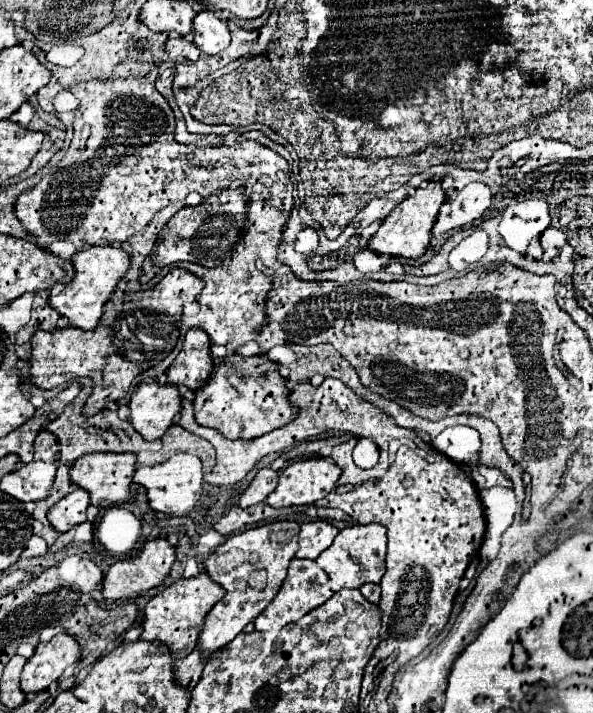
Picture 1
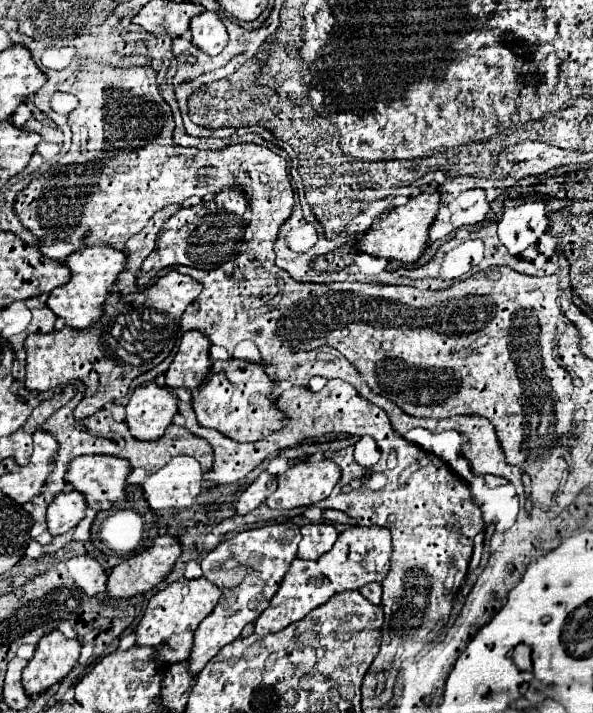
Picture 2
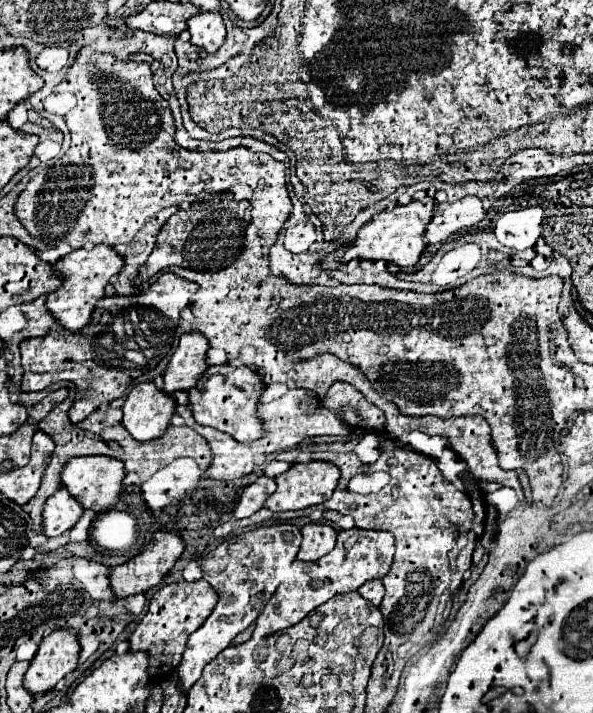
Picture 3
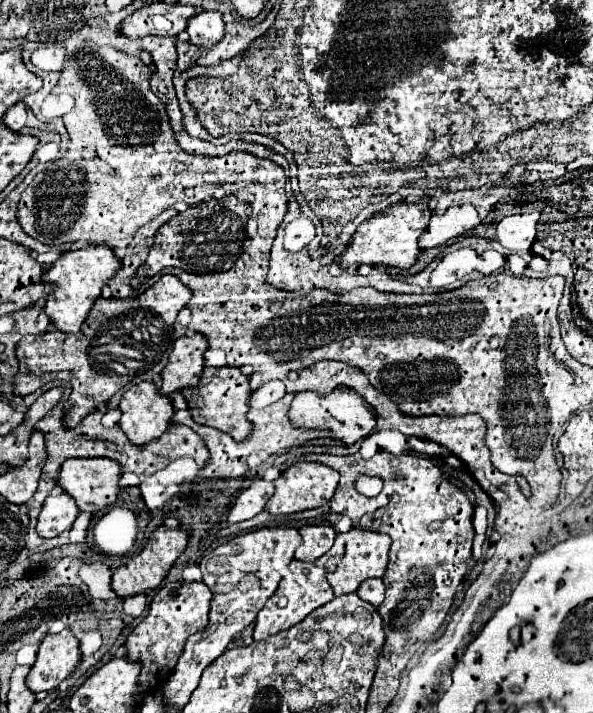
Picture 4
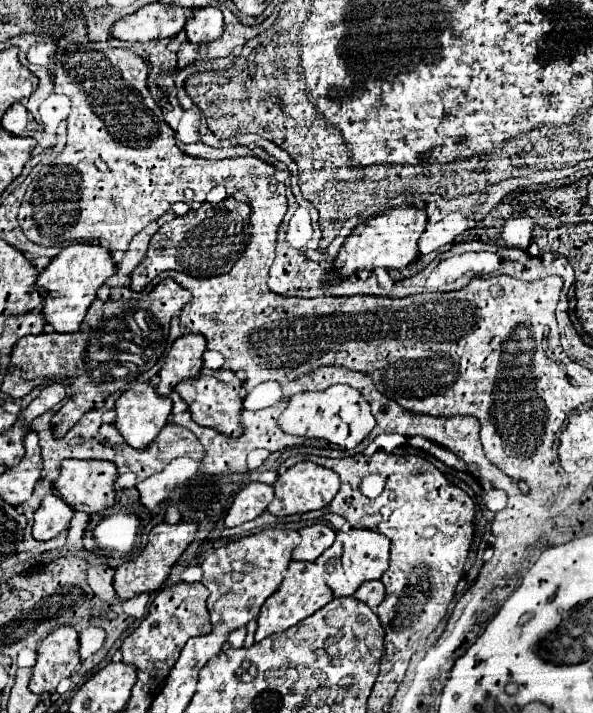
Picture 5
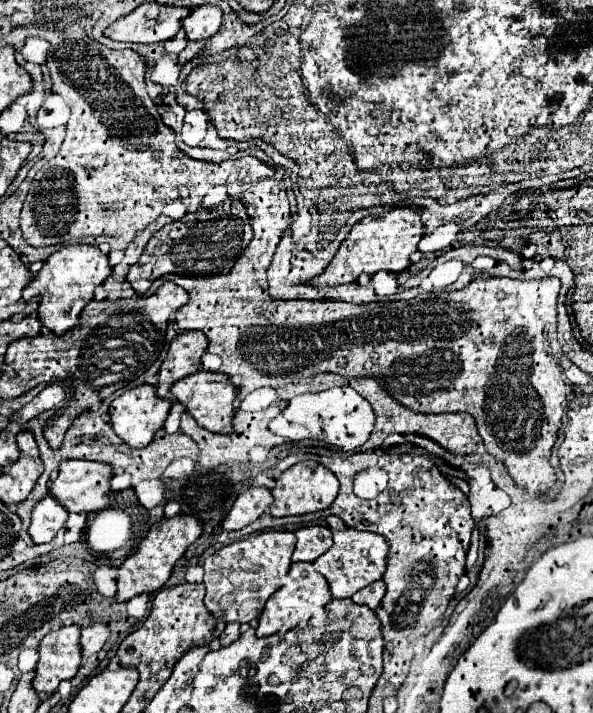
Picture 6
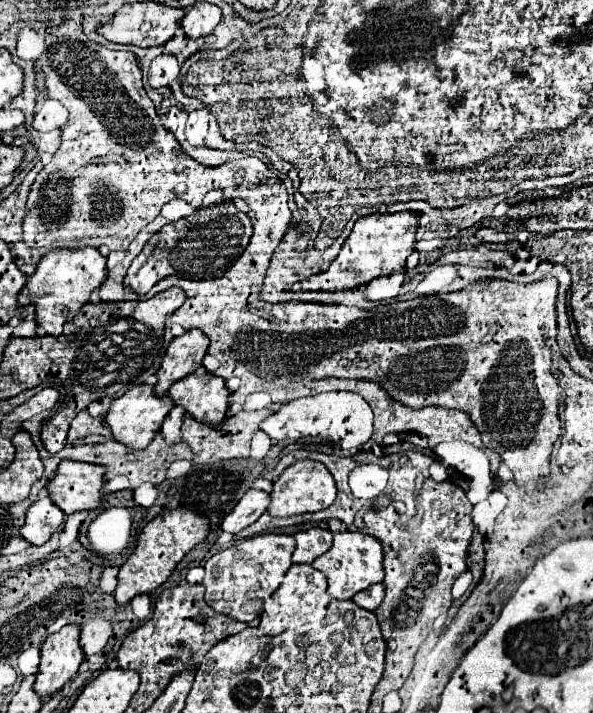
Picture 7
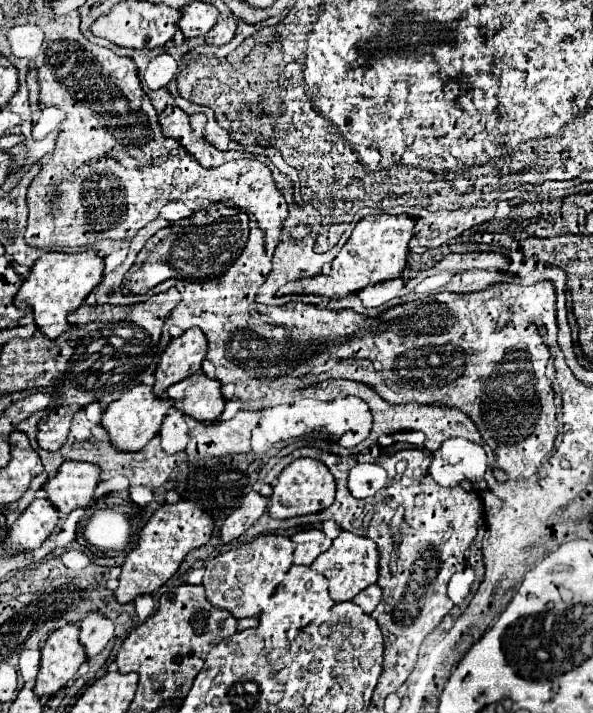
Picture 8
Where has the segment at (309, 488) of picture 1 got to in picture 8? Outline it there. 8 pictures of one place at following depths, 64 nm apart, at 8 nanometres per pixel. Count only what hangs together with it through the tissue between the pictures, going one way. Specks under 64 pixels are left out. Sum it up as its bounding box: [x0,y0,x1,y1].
[268,458,334,518]

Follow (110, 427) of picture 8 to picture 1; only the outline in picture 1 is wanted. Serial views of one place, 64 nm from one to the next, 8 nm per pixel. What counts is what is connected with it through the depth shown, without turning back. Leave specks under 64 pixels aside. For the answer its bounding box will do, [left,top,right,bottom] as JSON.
[130,384,182,440]

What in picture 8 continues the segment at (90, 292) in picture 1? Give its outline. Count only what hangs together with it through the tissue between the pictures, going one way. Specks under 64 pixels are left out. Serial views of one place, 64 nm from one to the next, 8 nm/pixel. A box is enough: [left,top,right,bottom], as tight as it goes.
[14,250,104,338]

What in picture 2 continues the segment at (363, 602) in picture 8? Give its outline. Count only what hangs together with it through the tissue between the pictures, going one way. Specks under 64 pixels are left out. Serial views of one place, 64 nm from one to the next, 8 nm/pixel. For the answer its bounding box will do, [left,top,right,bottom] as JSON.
[360,582,382,604]

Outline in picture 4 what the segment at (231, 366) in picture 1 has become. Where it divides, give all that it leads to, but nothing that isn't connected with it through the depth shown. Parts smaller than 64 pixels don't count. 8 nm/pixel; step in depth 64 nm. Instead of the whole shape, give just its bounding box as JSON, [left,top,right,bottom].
[182,366,254,442]

